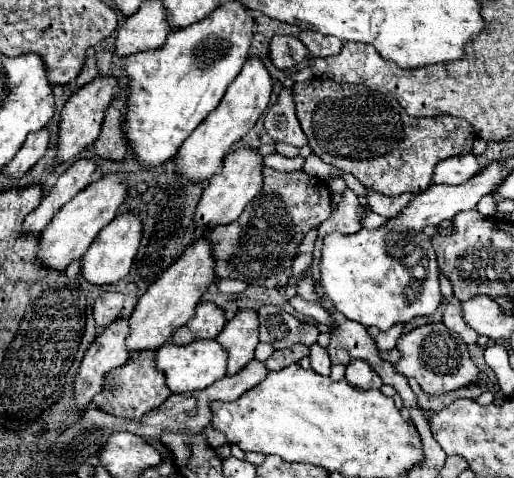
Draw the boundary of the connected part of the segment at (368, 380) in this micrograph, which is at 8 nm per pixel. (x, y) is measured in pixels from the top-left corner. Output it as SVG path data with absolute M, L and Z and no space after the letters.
M356 359L354 363L350 363L346 367L346 381L358 391L382 387L382 379L372 371L372 367L368 363L362 363L360 359Z

